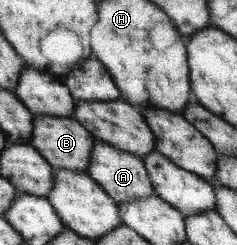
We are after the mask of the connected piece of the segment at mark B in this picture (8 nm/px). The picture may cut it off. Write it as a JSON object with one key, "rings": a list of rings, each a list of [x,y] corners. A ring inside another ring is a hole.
{"rings":[[[50,115],[33,116],[33,131],[29,144],[52,169],[63,168],[72,172],[86,172],[90,151],[95,140],[93,135],[90,135],[90,132],[73,118]]]}

